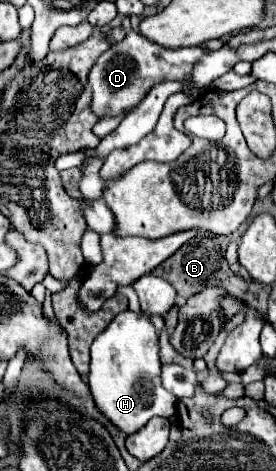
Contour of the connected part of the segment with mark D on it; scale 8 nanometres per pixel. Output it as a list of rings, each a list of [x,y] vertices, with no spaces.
[[[123,18],[121,26],[127,30],[125,40],[113,44],[109,48],[109,52],[105,52],[89,72],[89,84],[93,88],[91,110],[99,118],[117,116],[123,110],[133,110],[143,100],[143,96],[149,92],[149,88],[163,80],[181,80],[181,82],[187,80],[193,70],[193,64],[209,52],[209,50],[203,50],[197,46],[195,48],[175,48],[175,50],[157,46],[151,40],[147,40],[131,30],[130,18]]]

